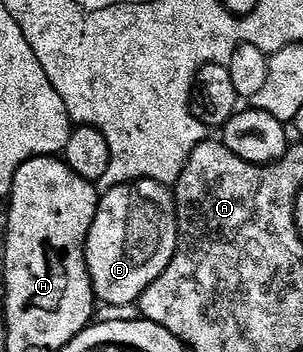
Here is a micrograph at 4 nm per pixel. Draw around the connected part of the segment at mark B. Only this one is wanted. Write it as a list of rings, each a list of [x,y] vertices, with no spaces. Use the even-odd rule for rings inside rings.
[[[147,179],[147,195],[151,199],[157,199],[157,203],[161,203],[161,229],[163,229],[163,221],[165,221],[165,227],[167,231],[163,231],[161,235],[153,235],[153,243],[125,243],[125,219],[127,219],[127,191],[125,189],[120,189],[118,185],[110,188],[100,198],[99,208],[95,214],[95,220],[93,225],[89,229],[87,234],[87,268],[89,269],[89,277],[91,278],[91,288],[95,291],[95,298],[100,304],[108,303],[111,307],[127,307],[130,305],[138,304],[139,299],[145,293],[147,286],[153,281],[157,281],[157,277],[161,272],[167,268],[171,263],[171,258],[175,256],[175,250],[177,249],[178,239],[179,239],[179,229],[178,229],[178,217],[177,208],[175,205],[175,196],[173,194],[172,188],[166,183],[158,183],[152,179]],[[115,207],[119,207],[119,217],[115,219],[119,225],[113,225],[111,217],[115,215]]]

